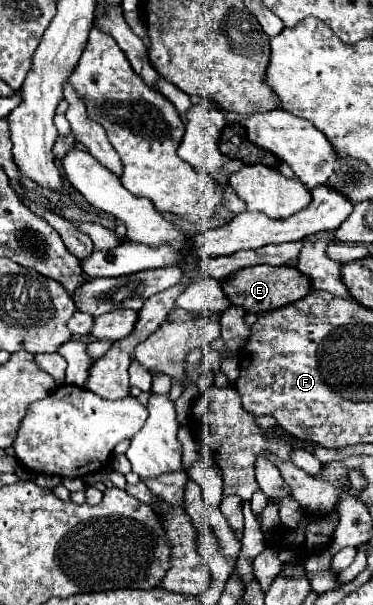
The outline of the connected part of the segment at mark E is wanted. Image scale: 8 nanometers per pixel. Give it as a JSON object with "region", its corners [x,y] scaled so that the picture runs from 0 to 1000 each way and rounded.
{"region":[[[684,438],[635,448],[598,468],[598,481],[614,498],[662,517],[705,517],[727,511],[748,511],[812,494],[834,481],[834,464],[823,455],[802,451],[791,441],[727,441],[727,438]]]}

